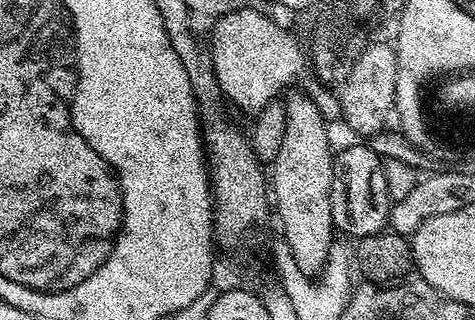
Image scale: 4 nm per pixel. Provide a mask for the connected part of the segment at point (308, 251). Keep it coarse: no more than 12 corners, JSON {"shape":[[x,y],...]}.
{"shape":[[284,98],[271,201],[299,269],[334,246],[335,149],[321,109]]}

